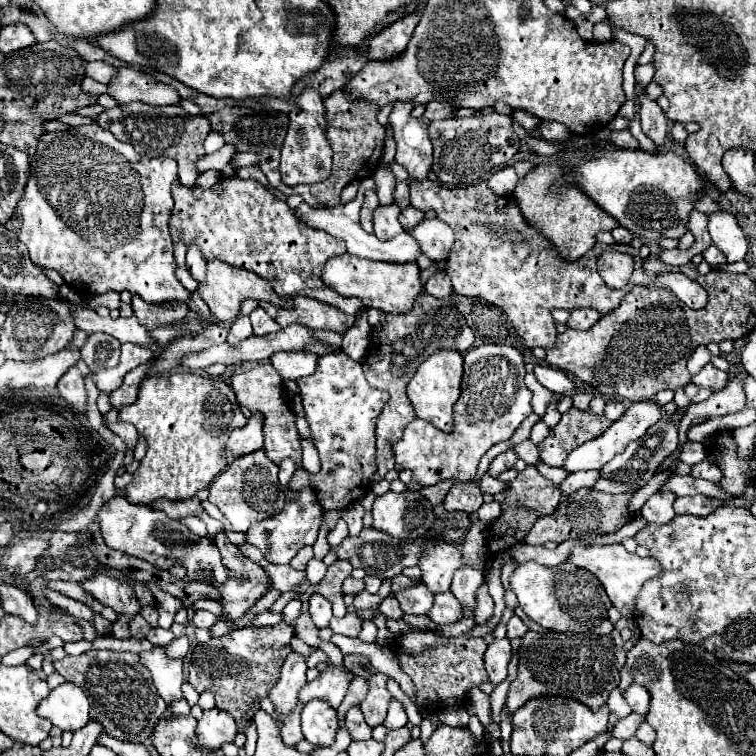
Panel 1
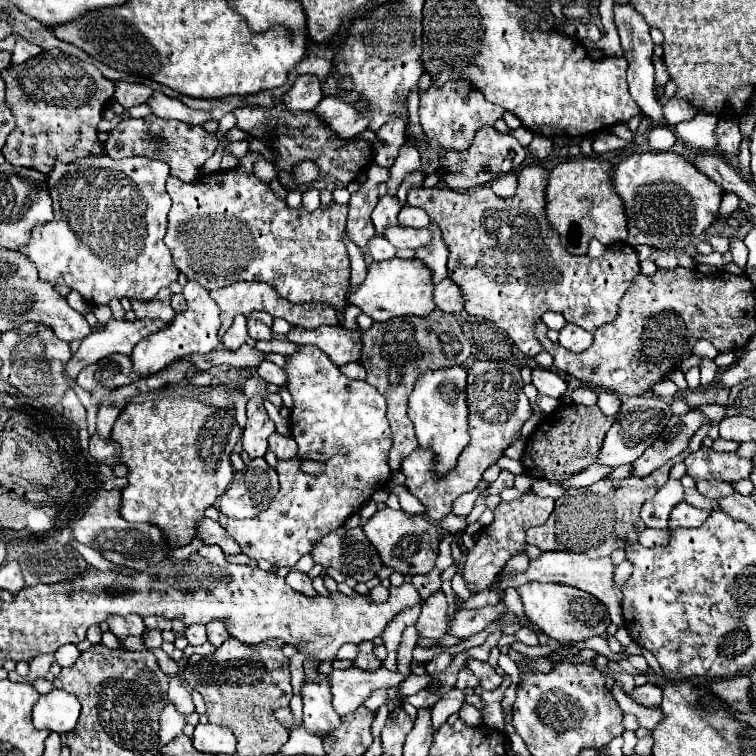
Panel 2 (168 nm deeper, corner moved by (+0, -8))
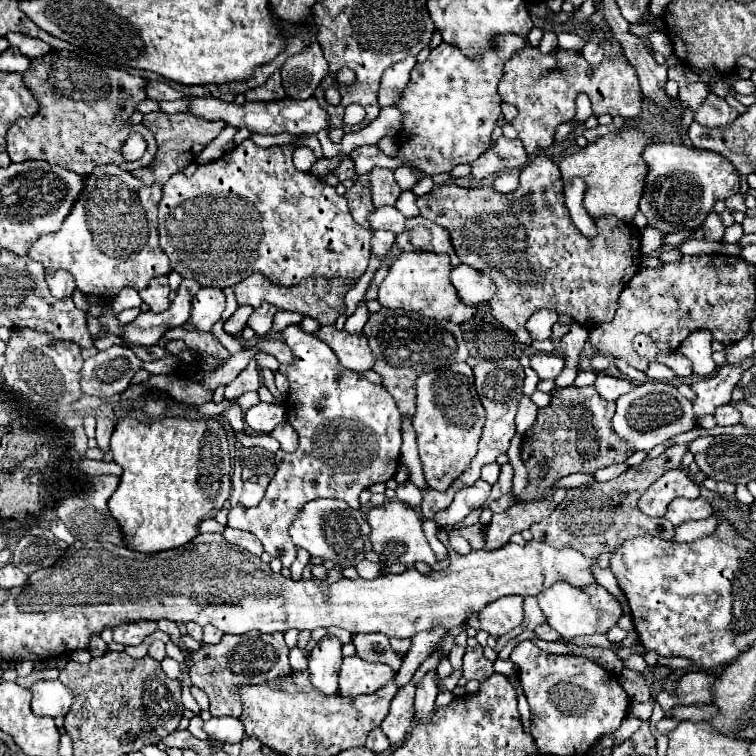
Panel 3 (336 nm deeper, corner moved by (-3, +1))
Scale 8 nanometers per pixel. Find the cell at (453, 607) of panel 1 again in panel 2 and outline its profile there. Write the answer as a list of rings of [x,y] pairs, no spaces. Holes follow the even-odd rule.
[[[499,601],[499,605],[489,605],[483,609],[461,609],[455,613],[455,619],[449,623],[449,635],[459,639],[471,637],[487,629],[491,623],[499,621],[505,613],[507,607],[503,601]]]

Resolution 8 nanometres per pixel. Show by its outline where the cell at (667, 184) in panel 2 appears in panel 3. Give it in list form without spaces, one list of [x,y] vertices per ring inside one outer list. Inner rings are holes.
[[[658,142],[648,144],[642,152],[642,158],[648,166],[648,174],[640,198],[640,212],[646,216],[648,226],[664,234],[682,230],[692,232],[694,228],[700,228],[718,200],[726,200],[740,192],[740,174],[720,154],[672,142]]]

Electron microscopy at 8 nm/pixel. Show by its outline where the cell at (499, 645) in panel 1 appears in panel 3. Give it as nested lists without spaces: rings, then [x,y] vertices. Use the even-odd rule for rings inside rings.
[[[474,636],[468,638],[466,654],[464,654],[464,676],[468,680],[482,682],[484,678],[490,678],[494,674],[494,666],[488,658],[482,654],[482,646],[476,642]]]

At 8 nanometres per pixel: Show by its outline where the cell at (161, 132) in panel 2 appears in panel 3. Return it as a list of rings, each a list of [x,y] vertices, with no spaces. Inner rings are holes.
[[[150,112],[144,114],[144,122],[142,122],[150,132],[154,132],[156,142],[158,142],[158,174],[160,178],[144,178],[144,184],[152,184],[152,182],[160,182],[166,184],[166,180],[176,174],[182,172],[188,164],[192,164],[196,160],[196,156],[204,150],[204,146],[208,146],[226,126],[224,122],[216,120],[204,120],[204,118],[196,118],[192,114],[180,112],[180,114],[164,114],[164,112]]]

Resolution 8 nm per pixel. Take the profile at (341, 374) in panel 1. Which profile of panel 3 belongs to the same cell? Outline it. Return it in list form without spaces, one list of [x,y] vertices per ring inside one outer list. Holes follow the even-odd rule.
[[[288,326],[282,334],[294,354],[292,364],[280,366],[280,372],[290,382],[284,406],[288,422],[280,422],[272,430],[272,436],[284,452],[276,452],[278,470],[268,484],[264,500],[254,508],[230,508],[228,526],[254,534],[262,542],[264,552],[290,568],[298,546],[292,542],[288,526],[306,502],[312,498],[340,498],[358,508],[362,490],[376,482],[386,482],[396,474],[400,466],[402,414],[384,386],[372,384],[354,370],[340,366],[326,342],[304,332],[300,326]]]

